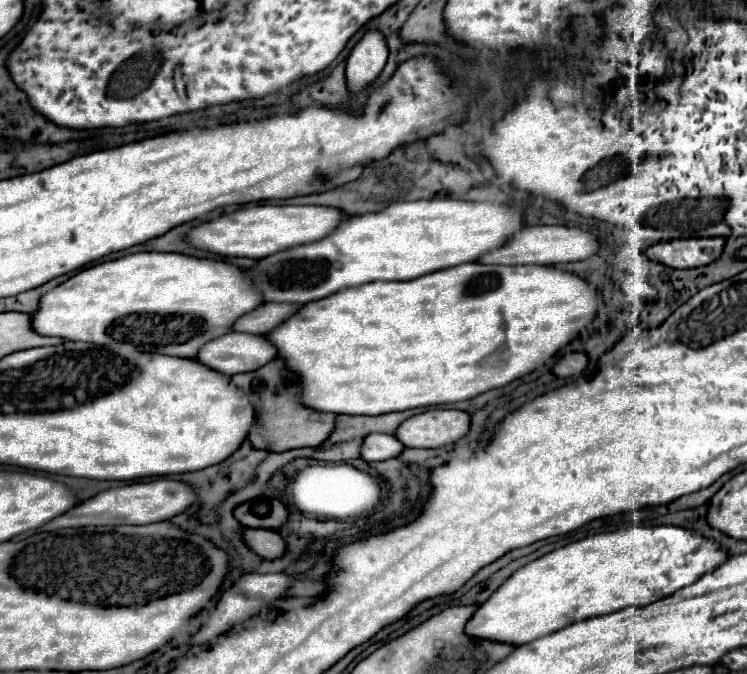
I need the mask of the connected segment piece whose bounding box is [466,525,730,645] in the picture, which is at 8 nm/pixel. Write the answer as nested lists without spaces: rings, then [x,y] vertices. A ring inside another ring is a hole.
[[[656,525],[656,527],[624,527],[616,531],[588,535],[580,541],[568,543],[544,557],[520,567],[480,609],[472,615],[466,625],[466,633],[480,639],[496,639],[504,643],[524,645],[576,621],[584,621],[598,615],[608,615],[624,607],[648,605],[674,591],[696,583],[702,575],[716,571],[730,553],[718,545],[714,539],[704,537],[694,529]]]

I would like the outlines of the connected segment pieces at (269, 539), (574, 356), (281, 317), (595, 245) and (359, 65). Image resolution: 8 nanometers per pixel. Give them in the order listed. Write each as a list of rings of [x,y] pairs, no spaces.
[[[244,529],[244,541],[264,559],[280,559],[286,555],[286,541],[280,533],[268,529]]]
[[[568,353],[564,355],[556,365],[554,365],[554,375],[556,377],[576,377],[580,375],[588,365],[588,357],[586,353]]]
[[[264,303],[258,309],[254,309],[252,313],[242,315],[236,321],[234,331],[266,335],[266,333],[274,331],[278,325],[282,325],[286,319],[290,319],[294,315],[294,311],[298,311],[298,309],[300,307],[286,307],[286,303]]]
[[[536,225],[526,227],[520,233],[516,233],[510,243],[504,247],[480,257],[480,263],[494,263],[494,265],[558,265],[558,263],[570,263],[570,261],[582,261],[592,255],[596,255],[600,249],[600,239],[592,235],[590,231],[578,229],[578,227],[566,227],[566,225]]]
[[[368,29],[354,45],[346,61],[346,79],[352,91],[360,91],[376,79],[388,59],[388,43],[376,29]]]

